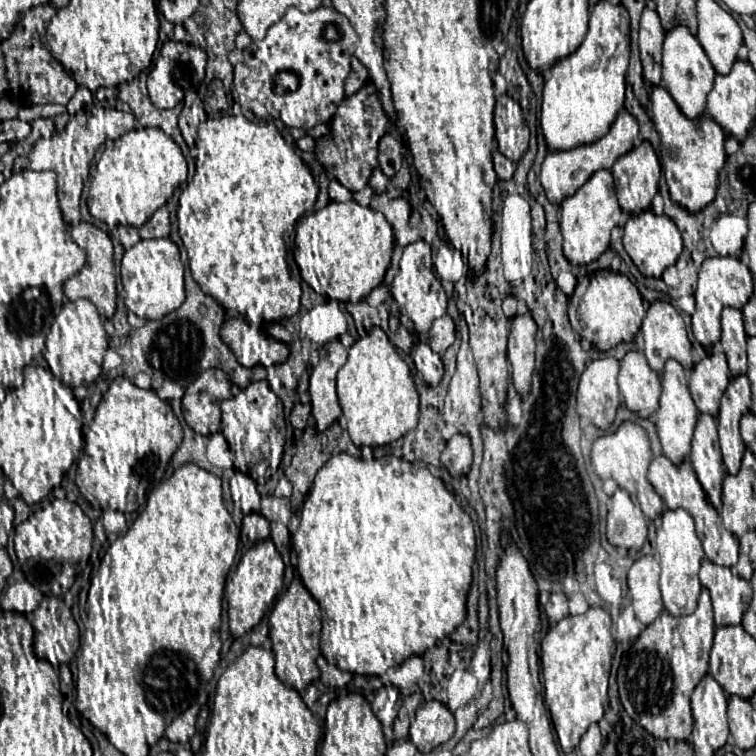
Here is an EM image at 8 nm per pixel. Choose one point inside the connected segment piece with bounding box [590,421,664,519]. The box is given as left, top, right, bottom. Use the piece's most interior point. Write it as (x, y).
(624, 455)

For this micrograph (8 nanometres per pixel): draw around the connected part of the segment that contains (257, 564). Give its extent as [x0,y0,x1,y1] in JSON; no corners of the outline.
[226,539,284,637]

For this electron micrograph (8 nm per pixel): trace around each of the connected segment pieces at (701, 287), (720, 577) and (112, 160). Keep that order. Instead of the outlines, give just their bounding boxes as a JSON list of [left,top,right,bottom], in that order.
[[692,257,754,353],[700,559,752,625],[88,129,186,231]]

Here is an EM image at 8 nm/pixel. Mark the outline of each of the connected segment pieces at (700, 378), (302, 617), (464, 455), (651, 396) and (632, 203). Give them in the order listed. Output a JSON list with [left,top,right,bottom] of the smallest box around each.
[[688,351,730,415],[270,581,322,693],[440,433,472,477],[618,349,660,417],[612,141,660,213]]

